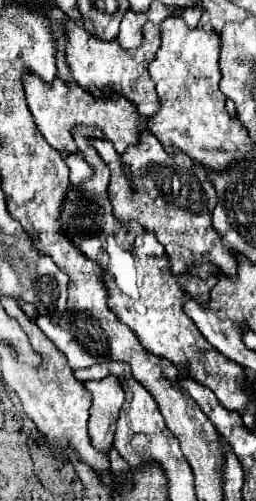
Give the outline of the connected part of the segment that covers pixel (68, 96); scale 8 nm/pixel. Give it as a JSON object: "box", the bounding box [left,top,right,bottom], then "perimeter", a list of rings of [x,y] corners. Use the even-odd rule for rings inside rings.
{"box":[22,71,140,153],"perimeter":[[[26,71],[22,77],[24,83],[24,93],[26,93],[26,101],[28,107],[32,111],[34,123],[38,127],[38,131],[42,133],[42,137],[50,143],[50,147],[54,147],[56,151],[62,153],[78,153],[76,143],[72,139],[72,127],[74,125],[94,125],[98,127],[106,139],[110,139],[114,143],[116,151],[124,151],[128,145],[136,145],[138,143],[138,135],[140,135],[140,115],[136,111],[136,107],[120,97],[120,95],[104,95],[104,97],[92,97],[92,93],[84,91],[78,83],[64,83],[58,75],[54,77],[52,83],[44,83],[36,73]]]}

